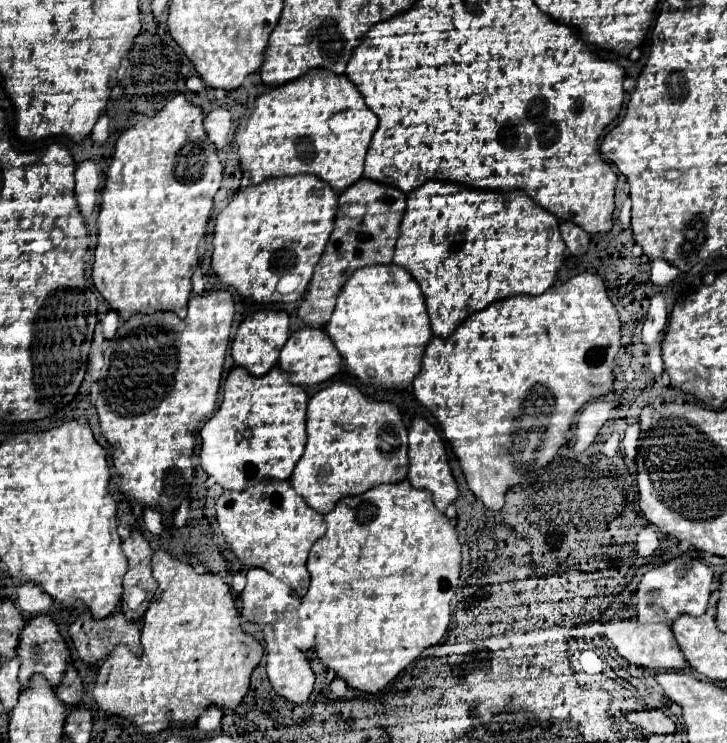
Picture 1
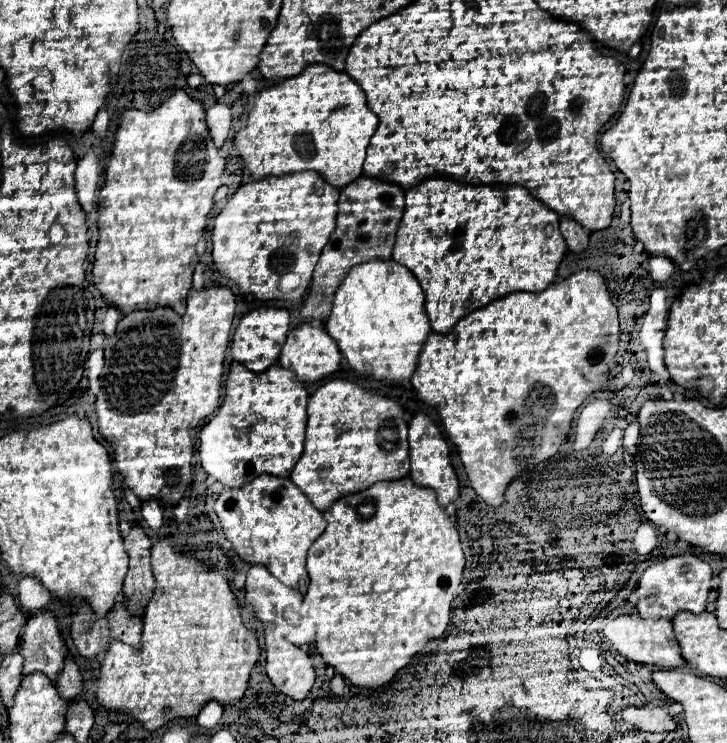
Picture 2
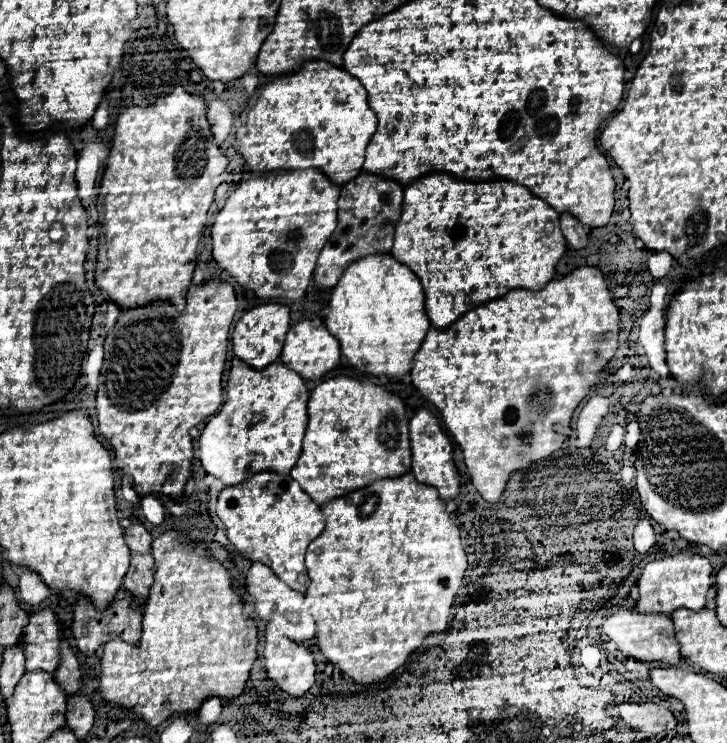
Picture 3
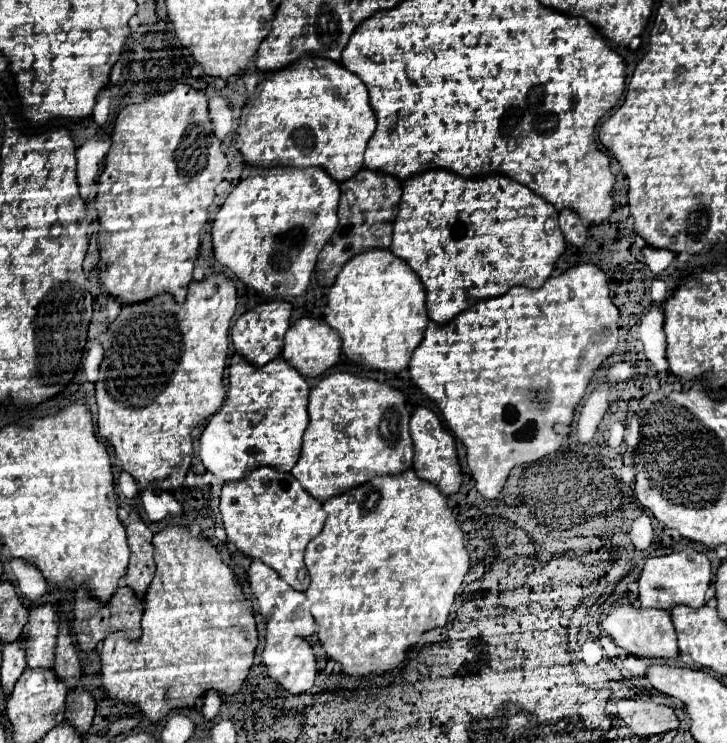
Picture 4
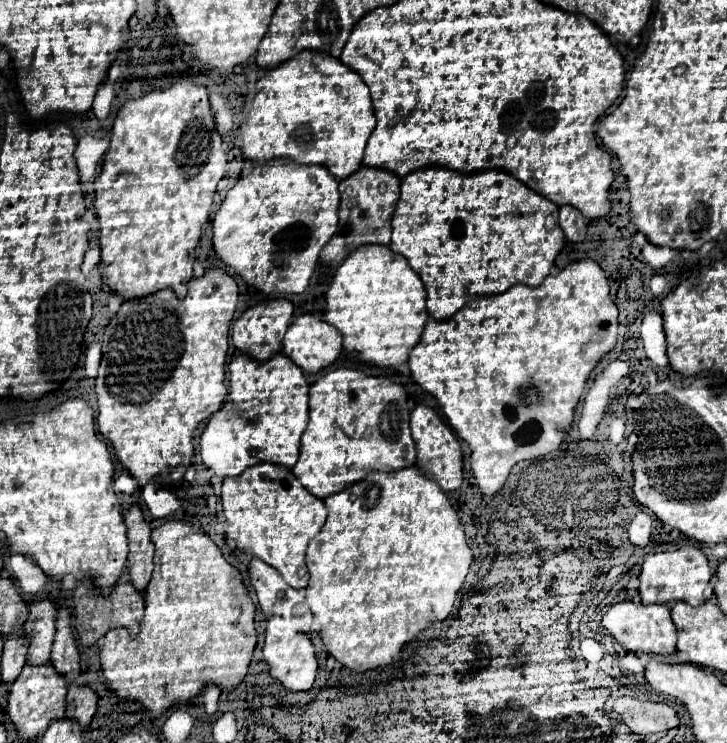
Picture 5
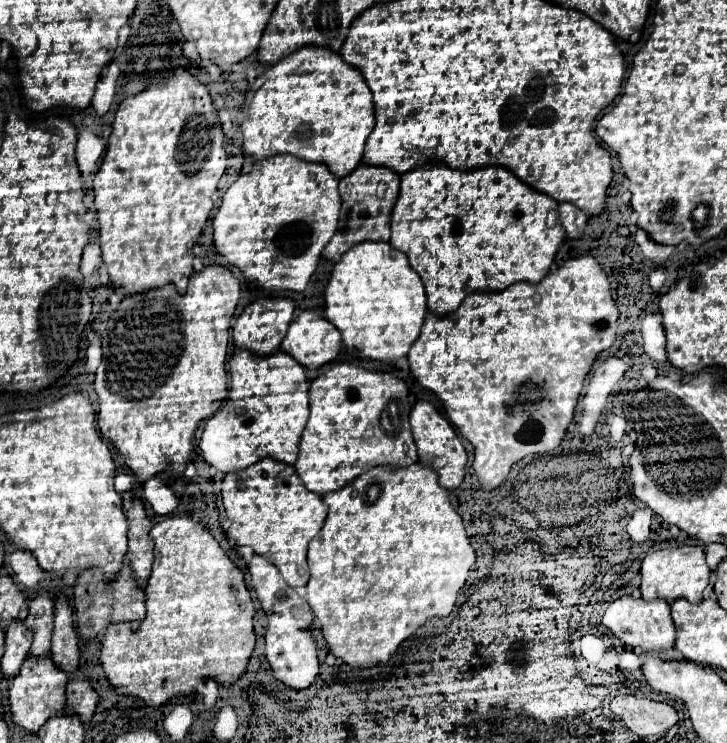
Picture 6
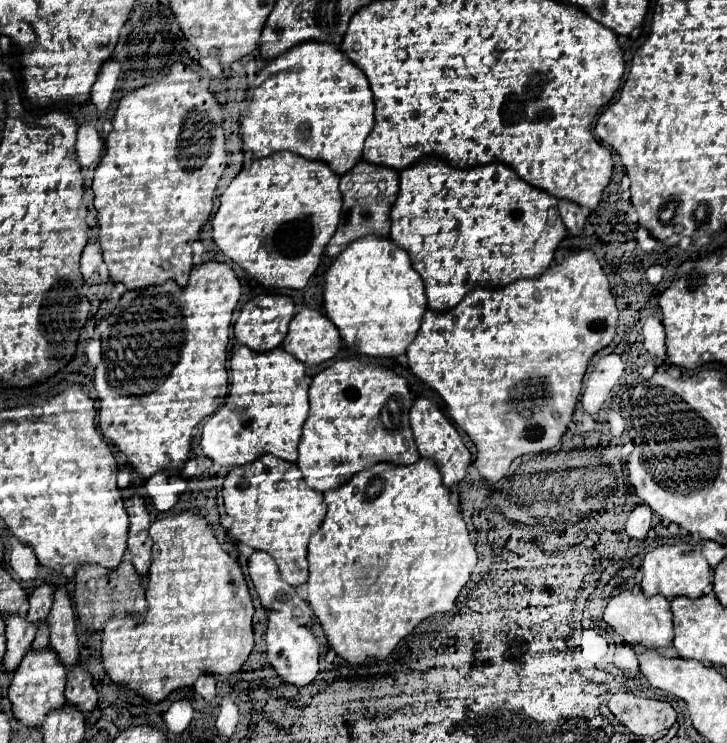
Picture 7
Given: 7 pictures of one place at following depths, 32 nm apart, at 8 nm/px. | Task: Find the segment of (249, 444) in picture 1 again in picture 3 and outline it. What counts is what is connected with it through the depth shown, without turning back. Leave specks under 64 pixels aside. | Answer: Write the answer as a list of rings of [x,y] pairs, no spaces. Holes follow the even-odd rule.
[[[234,360],[228,372],[226,402],[200,434],[198,458],[204,470],[220,478],[226,486],[240,484],[262,468],[290,474],[300,456],[308,424],[306,404],[306,382],[280,360],[262,370],[256,370],[242,360]]]

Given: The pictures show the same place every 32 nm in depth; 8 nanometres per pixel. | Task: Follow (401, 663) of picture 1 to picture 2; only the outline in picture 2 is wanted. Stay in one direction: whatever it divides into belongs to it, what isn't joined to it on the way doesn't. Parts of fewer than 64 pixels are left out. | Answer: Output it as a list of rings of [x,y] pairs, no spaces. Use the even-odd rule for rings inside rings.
[[[404,476],[402,480],[384,480],[384,482],[376,482],[370,488],[352,494],[344,500],[334,502],[328,510],[324,510],[324,518],[328,522],[324,534],[312,542],[310,550],[308,550],[308,560],[306,560],[306,568],[310,574],[310,586],[308,592],[302,594],[302,606],[298,610],[288,610],[280,616],[276,616],[272,622],[262,622],[264,625],[265,649],[268,644],[270,646],[282,646],[282,644],[294,644],[298,647],[305,647],[313,643],[316,645],[318,654],[322,654],[324,662],[332,668],[336,668],[344,678],[348,678],[354,686],[364,686],[364,688],[378,688],[386,682],[390,682],[394,678],[394,674],[404,668],[410,658],[414,654],[420,654],[424,644],[432,638],[438,638],[446,632],[448,620],[450,620],[450,608],[452,608],[452,600],[456,596],[456,590],[462,582],[462,572],[466,566],[466,558],[460,546],[460,534],[456,528],[456,522],[452,516],[446,514],[446,510],[438,504],[436,500],[436,492],[432,488],[424,488],[424,486],[416,486],[412,482],[410,476]]]

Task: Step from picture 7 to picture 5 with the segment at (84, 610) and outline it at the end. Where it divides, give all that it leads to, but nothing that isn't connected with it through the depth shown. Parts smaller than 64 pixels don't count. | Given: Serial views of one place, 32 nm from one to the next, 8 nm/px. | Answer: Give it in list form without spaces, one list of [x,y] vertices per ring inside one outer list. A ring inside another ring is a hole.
[[[124,568],[122,578],[116,582],[116,588],[108,596],[100,592],[96,582],[92,582],[92,576],[84,576],[78,580],[74,590],[74,616],[76,616],[76,632],[84,646],[96,644],[100,636],[108,632],[108,628],[114,628],[118,624],[128,624],[128,630],[136,636],[140,630],[140,620],[144,616],[144,594],[134,588],[134,584],[128,578],[128,568]]]

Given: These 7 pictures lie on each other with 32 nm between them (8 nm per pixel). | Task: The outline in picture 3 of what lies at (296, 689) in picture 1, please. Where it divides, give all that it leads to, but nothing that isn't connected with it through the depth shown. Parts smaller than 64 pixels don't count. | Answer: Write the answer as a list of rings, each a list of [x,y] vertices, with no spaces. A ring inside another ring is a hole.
[[[274,638],[266,642],[264,668],[290,696],[304,696],[314,686],[316,662],[310,648],[292,638]]]

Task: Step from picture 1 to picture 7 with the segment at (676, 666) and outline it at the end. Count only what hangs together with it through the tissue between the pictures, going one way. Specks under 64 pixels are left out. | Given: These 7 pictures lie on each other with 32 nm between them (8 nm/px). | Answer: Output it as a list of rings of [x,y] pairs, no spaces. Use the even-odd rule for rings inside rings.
[[[640,588],[624,590],[618,596],[610,598],[604,610],[604,622],[610,628],[614,628],[620,640],[626,644],[644,644],[646,648],[664,648],[664,646],[670,646],[672,642],[670,602],[660,594],[648,598]]]

